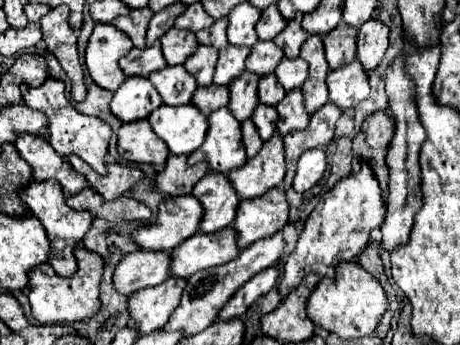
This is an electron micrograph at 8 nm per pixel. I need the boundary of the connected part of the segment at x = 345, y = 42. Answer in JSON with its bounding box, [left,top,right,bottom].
[324,21,356,69]

